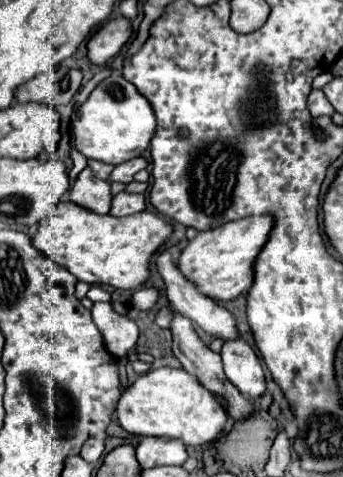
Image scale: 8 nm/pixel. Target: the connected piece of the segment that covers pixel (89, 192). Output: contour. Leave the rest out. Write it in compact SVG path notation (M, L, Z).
M86 167L78 175L78 179L70 191L70 201L78 203L80 207L84 207L92 213L106 215L110 211L110 201L112 201L110 183L94 177L94 173Z

